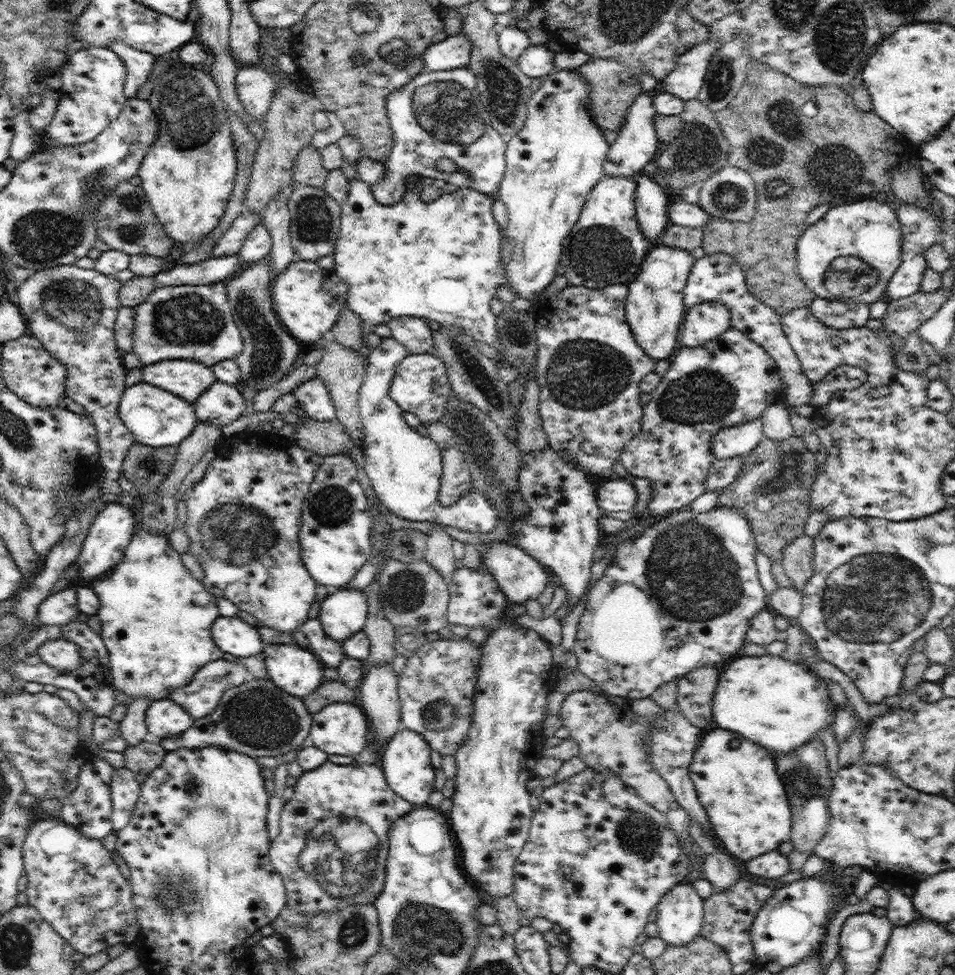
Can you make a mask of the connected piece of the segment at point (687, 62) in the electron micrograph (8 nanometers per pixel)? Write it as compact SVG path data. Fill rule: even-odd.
M706 40L691 46L679 56L676 68L665 76L658 88L682 98L685 102L696 99L702 88L708 65L721 48L719 41Z

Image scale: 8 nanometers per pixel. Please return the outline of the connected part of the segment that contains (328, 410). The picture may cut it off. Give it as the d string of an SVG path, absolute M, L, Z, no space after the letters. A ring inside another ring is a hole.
M316 376L294 389L292 394L298 399L305 414L314 420L334 420L336 409L328 387Z

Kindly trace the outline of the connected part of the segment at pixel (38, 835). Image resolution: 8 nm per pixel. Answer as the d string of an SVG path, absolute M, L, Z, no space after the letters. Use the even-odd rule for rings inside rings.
M39 814L36 824L28 828L22 848L24 874L28 876L28 885L24 892L29 905L39 910L44 921L50 923L52 929L73 946L73 950L85 955L107 951L109 946L119 942L129 945L140 934L129 880L122 877L120 869L112 860L112 853L104 848L102 841L86 837L60 818L48 819Z

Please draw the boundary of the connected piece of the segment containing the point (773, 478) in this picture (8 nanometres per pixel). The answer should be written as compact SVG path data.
M803 438L788 440L763 440L743 458L736 480L721 495L717 504L732 506L745 513L750 523L756 546L774 561L782 561L784 549L805 534L809 517L810 491L817 467L816 454L810 452Z

